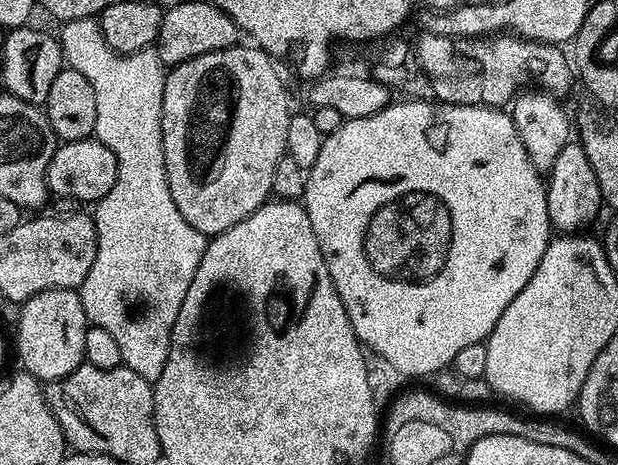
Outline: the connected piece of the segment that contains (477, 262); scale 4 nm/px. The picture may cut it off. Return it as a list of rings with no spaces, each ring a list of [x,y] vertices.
[[[428,100],[403,101],[392,101],[390,106],[373,116],[348,118],[337,132],[324,137],[317,160],[313,160],[307,170],[301,204],[309,216],[309,224],[313,224],[313,236],[317,236],[321,256],[325,256],[325,268],[329,268],[329,276],[337,288],[337,296],[341,296],[341,304],[345,304],[353,332],[371,354],[380,354],[393,364],[393,368],[397,368],[397,372],[411,379],[423,378],[426,374],[438,375],[454,363],[461,348],[469,348],[469,344],[478,342],[486,343],[501,312],[513,304],[517,292],[521,292],[521,288],[529,284],[529,276],[537,272],[537,264],[541,264],[541,256],[545,256],[545,248],[551,243],[553,227],[549,220],[544,179],[540,171],[533,168],[525,152],[525,144],[521,144],[521,136],[517,136],[517,128],[506,109],[480,104],[455,106]]]

